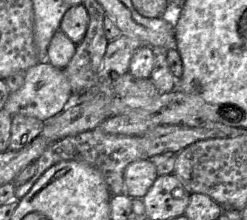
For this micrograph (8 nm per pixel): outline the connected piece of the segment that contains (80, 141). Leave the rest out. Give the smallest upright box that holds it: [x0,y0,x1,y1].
[17,127,148,199]

